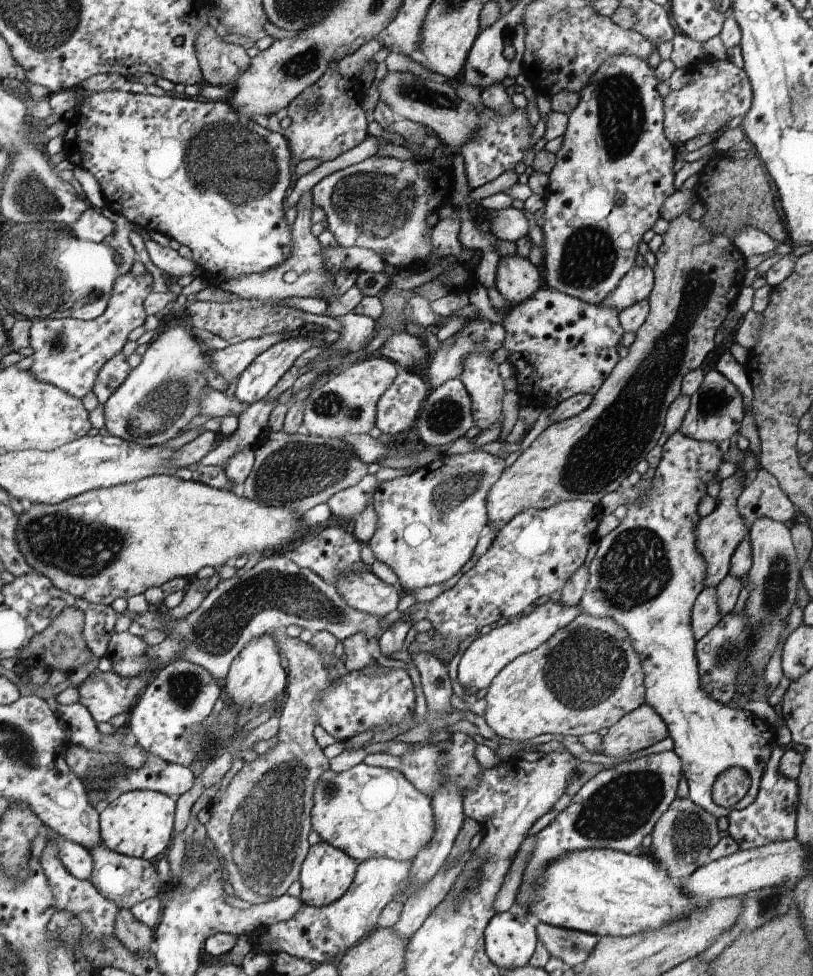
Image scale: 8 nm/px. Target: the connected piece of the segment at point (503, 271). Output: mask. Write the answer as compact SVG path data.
M515 254L499 261L495 286L509 306L516 306L540 290L542 276L530 260Z

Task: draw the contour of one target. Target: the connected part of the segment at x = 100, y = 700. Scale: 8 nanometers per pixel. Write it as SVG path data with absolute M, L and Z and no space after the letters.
M96 671L79 686L79 703L88 708L96 723L108 723L112 717L130 712L152 675L144 671L136 677L120 677L113 671Z

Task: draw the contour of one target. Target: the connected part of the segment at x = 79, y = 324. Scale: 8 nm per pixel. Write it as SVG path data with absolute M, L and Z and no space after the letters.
M149 272L136 277L132 274L121 277L113 290L110 305L105 314L90 321L72 319L38 319L34 320L29 331L29 346L34 350L31 374L39 382L56 386L73 398L82 399L94 390L95 383L103 367L128 342L130 330L144 323L144 298L150 292L153 277Z

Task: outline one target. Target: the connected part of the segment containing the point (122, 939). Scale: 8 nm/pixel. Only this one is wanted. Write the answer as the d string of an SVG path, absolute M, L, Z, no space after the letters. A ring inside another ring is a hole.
M120 909L116 920L115 937L131 954L144 955L154 942L154 932L132 915L130 909Z

